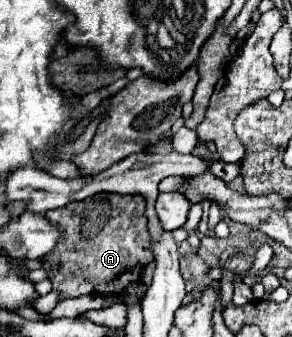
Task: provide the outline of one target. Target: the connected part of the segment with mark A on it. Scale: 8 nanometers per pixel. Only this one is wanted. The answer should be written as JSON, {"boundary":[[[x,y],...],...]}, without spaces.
{"boundary":[[[97,193],[97,197],[87,197],[85,201],[75,201],[73,205],[47,211],[45,217],[63,231],[63,239],[51,253],[45,255],[45,267],[53,265],[49,279],[53,281],[53,289],[61,291],[61,299],[91,295],[91,293],[101,293],[101,295],[121,293],[129,283],[139,281],[141,269],[153,261],[151,239],[147,233],[145,199],[141,195]]]}

